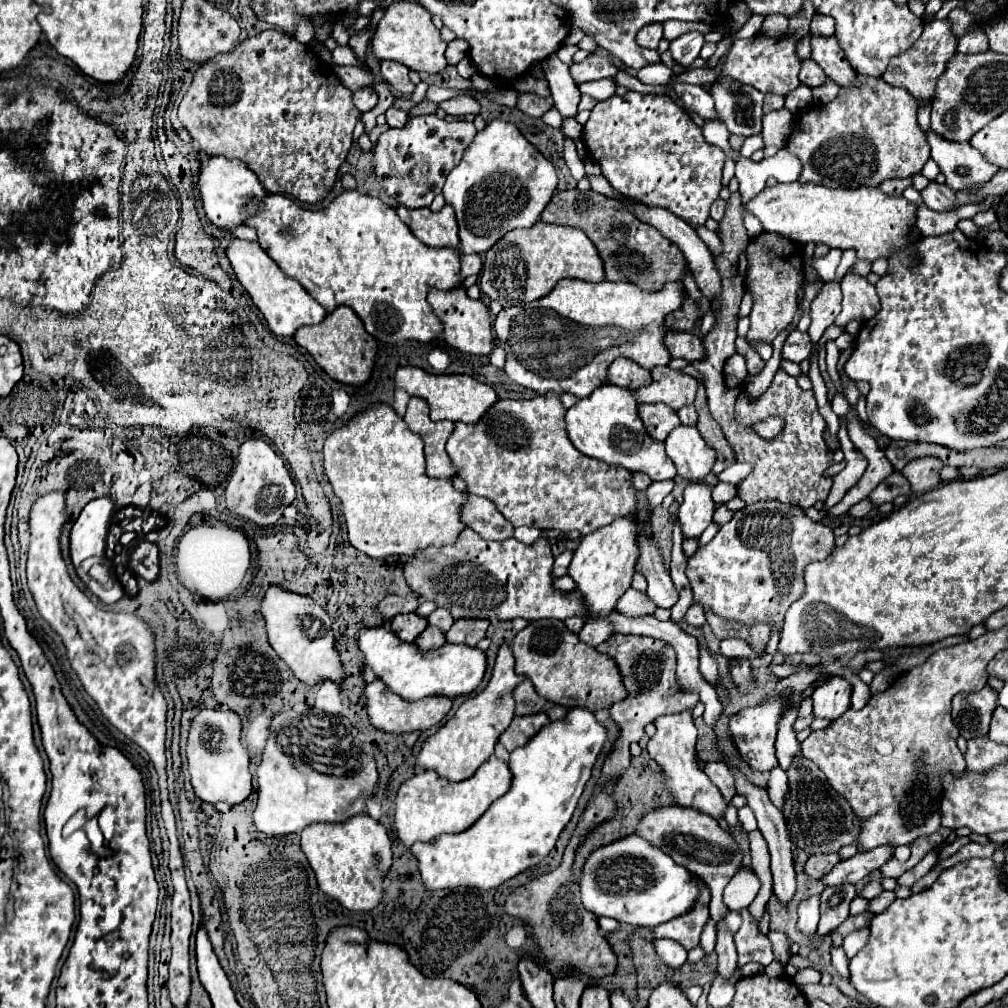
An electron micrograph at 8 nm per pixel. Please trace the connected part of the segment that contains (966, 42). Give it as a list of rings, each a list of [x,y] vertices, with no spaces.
[[[974,29],[964,37],[960,37],[958,41],[958,51],[962,53],[982,53],[986,49],[988,49],[988,37],[984,29]]]

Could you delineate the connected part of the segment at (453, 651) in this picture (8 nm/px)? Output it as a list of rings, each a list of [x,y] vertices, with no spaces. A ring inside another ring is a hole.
[[[386,627],[358,629],[356,645],[364,655],[364,663],[372,667],[376,677],[382,679],[390,691],[408,701],[416,701],[430,695],[444,695],[450,699],[460,695],[470,695],[476,687],[480,687],[486,673],[486,655],[476,647],[446,643],[440,649],[422,653],[412,643],[402,643]]]

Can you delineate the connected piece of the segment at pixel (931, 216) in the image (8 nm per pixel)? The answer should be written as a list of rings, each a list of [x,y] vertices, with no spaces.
[[[908,187],[908,189],[904,191],[904,197],[918,207],[916,227],[922,231],[922,235],[942,235],[942,233],[954,231],[954,229],[956,229],[956,223],[958,223],[960,219],[972,219],[976,213],[994,207],[994,205],[998,203],[998,199],[1000,199],[998,195],[992,195],[992,197],[986,199],[982,205],[968,203],[968,205],[956,207],[956,209],[952,209],[952,211],[932,211],[932,209],[928,209],[928,207],[922,203],[922,197],[920,197],[920,193],[918,193],[914,187]]]

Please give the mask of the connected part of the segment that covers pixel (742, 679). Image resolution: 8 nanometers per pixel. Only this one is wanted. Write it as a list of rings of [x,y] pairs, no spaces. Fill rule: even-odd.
[[[736,657],[736,665],[730,667],[730,675],[734,679],[734,683],[742,689],[742,691],[750,691],[754,679],[752,679],[752,667],[750,667],[750,659],[748,657]]]

